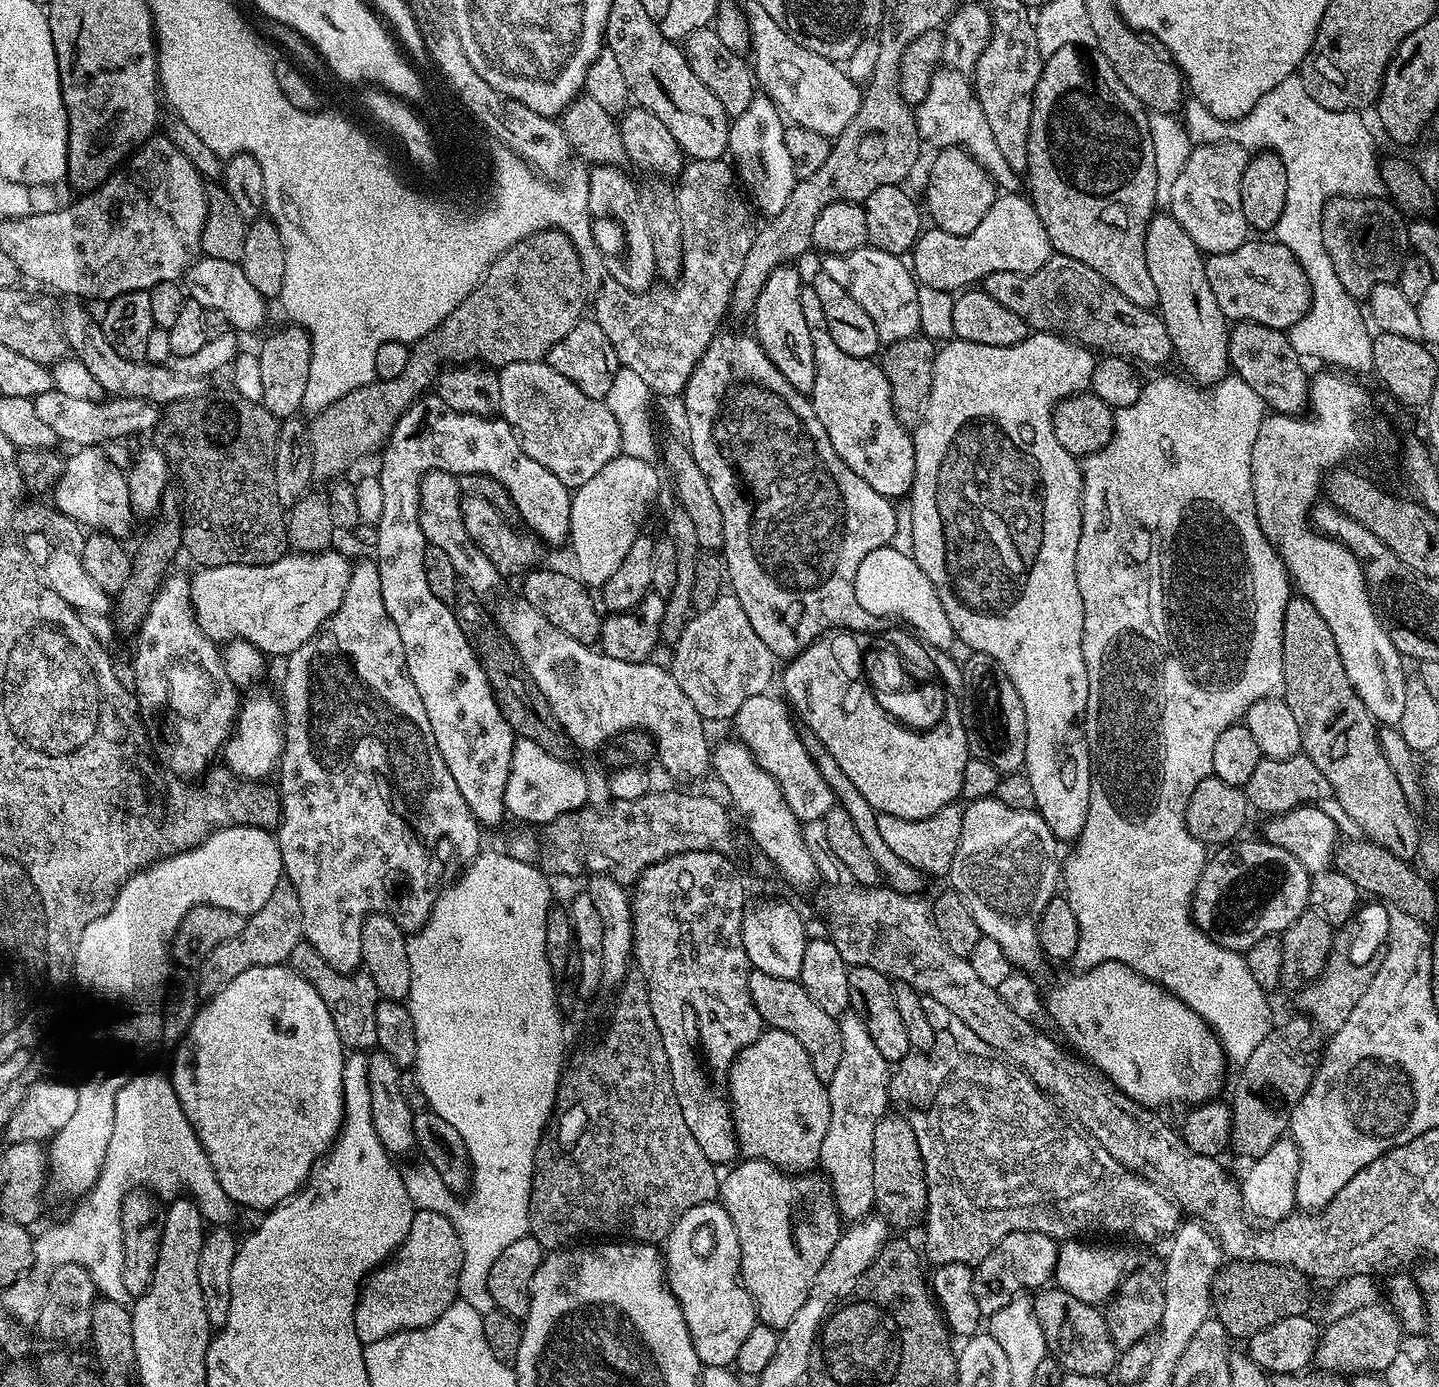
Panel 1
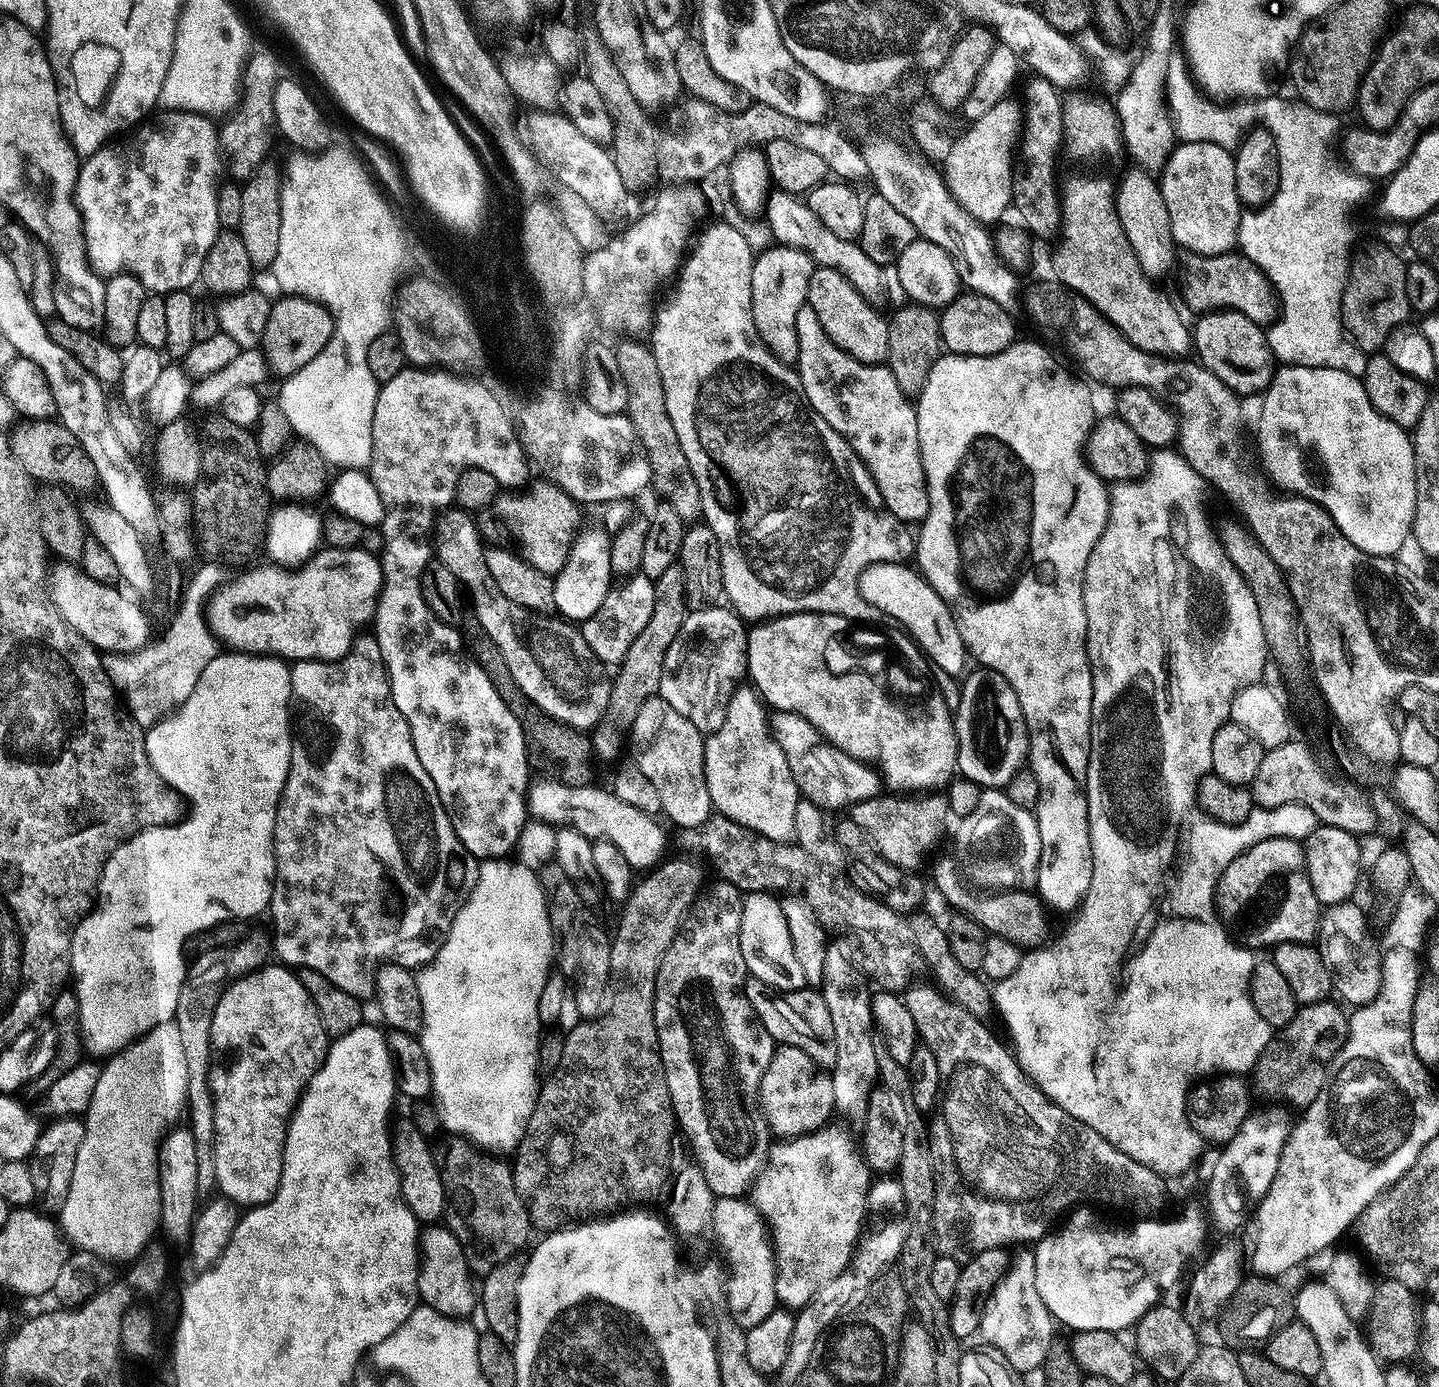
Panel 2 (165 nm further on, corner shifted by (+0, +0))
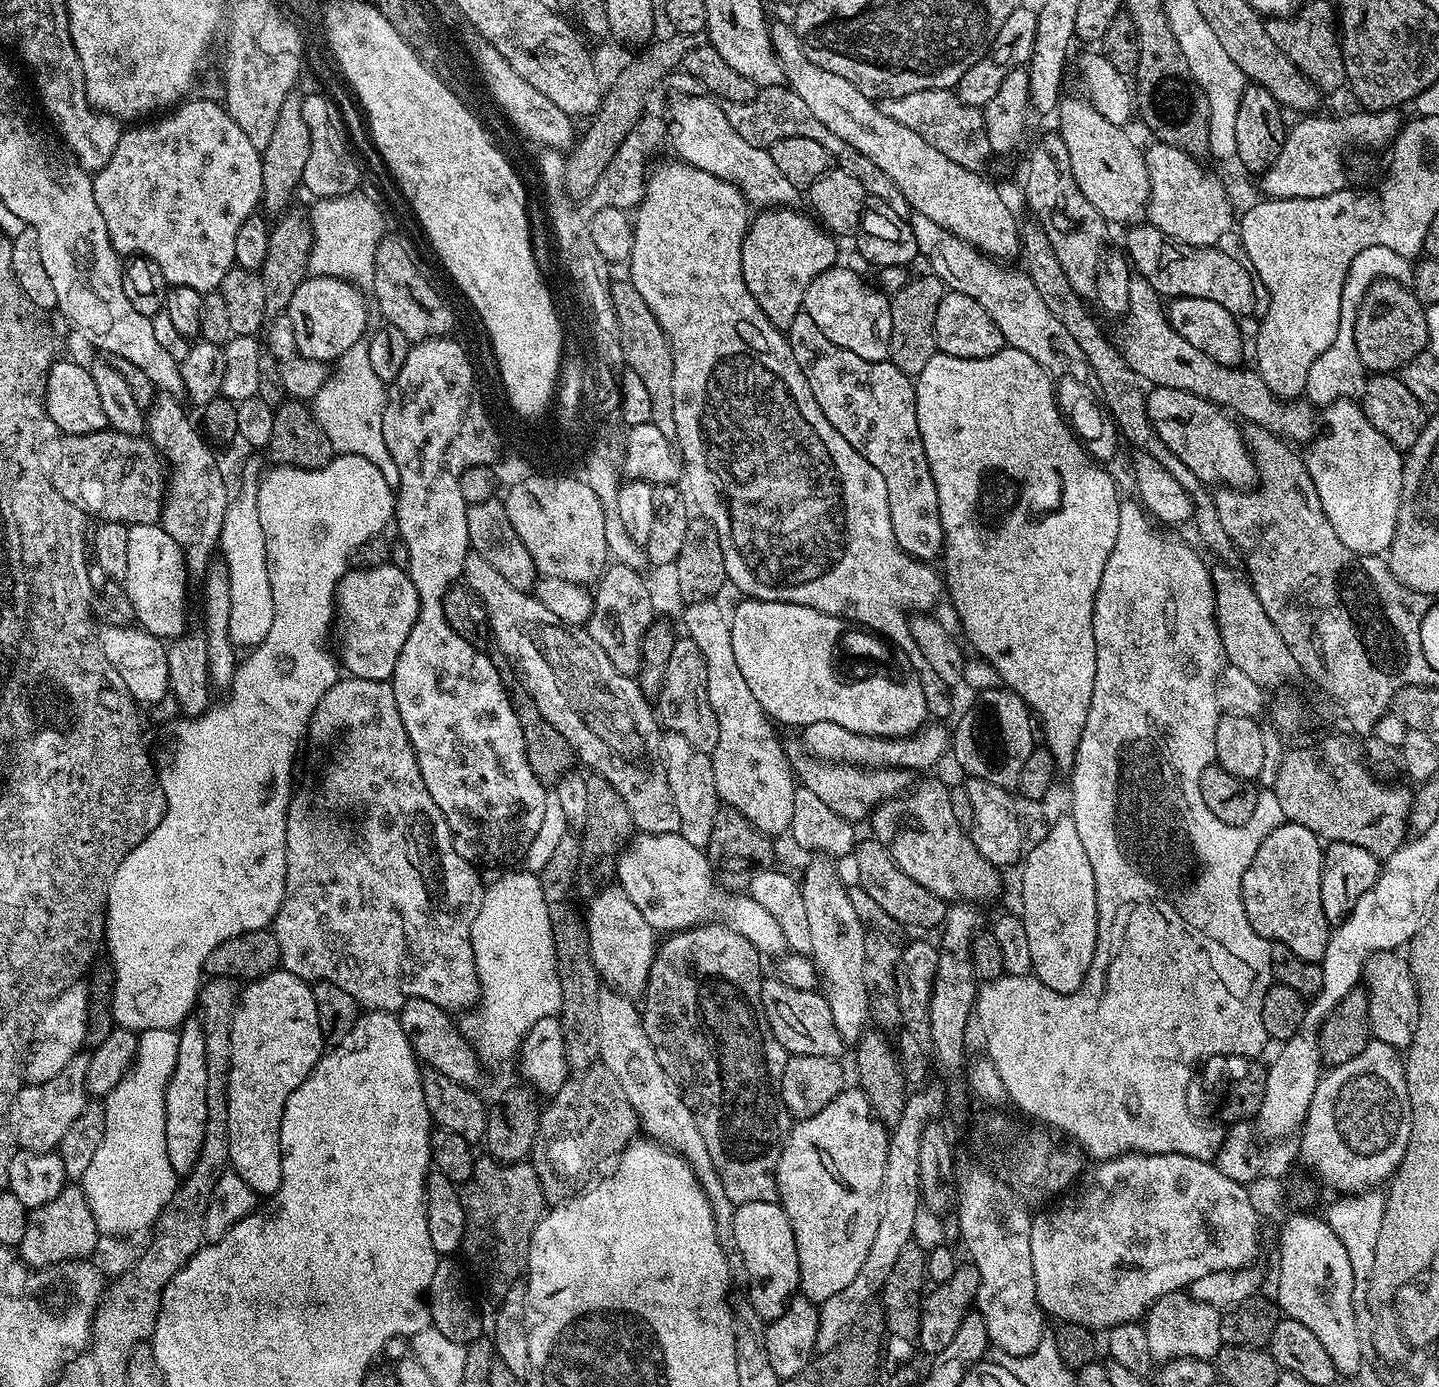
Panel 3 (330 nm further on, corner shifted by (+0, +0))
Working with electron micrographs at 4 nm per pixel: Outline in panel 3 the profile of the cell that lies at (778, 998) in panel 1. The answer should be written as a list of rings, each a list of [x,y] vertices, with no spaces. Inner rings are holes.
[[[780,978],[762,980],[758,984],[758,992],[760,988],[759,1011],[766,1021],[767,1031],[772,1033],[772,1037],[785,1048],[788,1054],[836,1058],[841,1055],[840,1051],[845,1051],[844,1039],[838,1034],[838,1026],[834,1024],[833,1015],[824,994],[816,990],[798,990],[794,986],[784,983]],[[784,1004],[788,1008],[790,1020],[794,1022],[794,1018],[796,1018],[796,1024],[784,1024],[784,1012],[786,1012]]]

